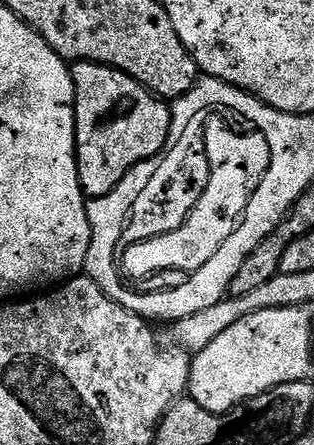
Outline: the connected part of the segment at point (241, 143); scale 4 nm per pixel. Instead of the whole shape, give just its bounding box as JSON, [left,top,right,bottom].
[118,116,270,297]

